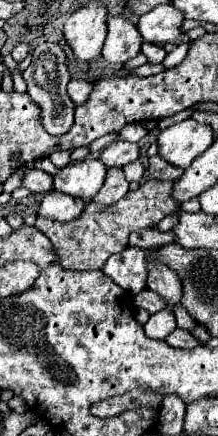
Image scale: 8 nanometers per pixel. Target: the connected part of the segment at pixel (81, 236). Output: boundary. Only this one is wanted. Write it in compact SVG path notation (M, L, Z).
M148 179L140 185L138 191L130 191L122 201L102 207L98 203L88 203L88 207L82 211L82 215L74 221L58 223L50 221L38 215L36 219L36 229L42 231L54 245L54 251L60 259L60 265L68 271L92 271L92 269L102 269L106 259L114 253L120 253L122 249L128 247L128 235L136 229L152 227L154 223L159 223L164 217L170 215L180 207L170 195L172 183L170 181L154 181Z

